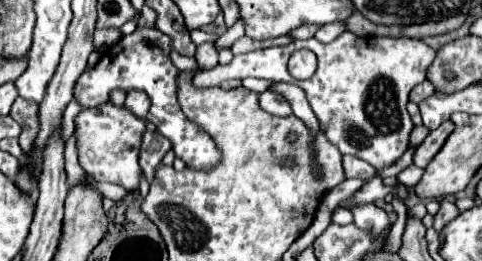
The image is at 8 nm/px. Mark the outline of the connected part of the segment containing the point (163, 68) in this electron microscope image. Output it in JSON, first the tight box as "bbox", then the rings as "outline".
{"bbox":[75,28,221,170],"outline":[[[139,28],[129,36],[123,36],[117,44],[113,44],[97,62],[97,66],[89,72],[83,72],[75,84],[75,96],[81,104],[81,108],[95,108],[103,102],[109,100],[109,92],[113,88],[121,90],[145,90],[151,98],[151,108],[147,112],[147,120],[157,126],[157,132],[163,134],[165,138],[171,140],[175,156],[185,162],[187,168],[199,170],[201,168],[215,168],[221,160],[221,152],[217,144],[207,136],[195,122],[187,120],[183,110],[179,108],[177,102],[177,92],[175,92],[175,78],[177,78],[177,68],[169,60],[171,52],[171,40],[157,28]]]}

